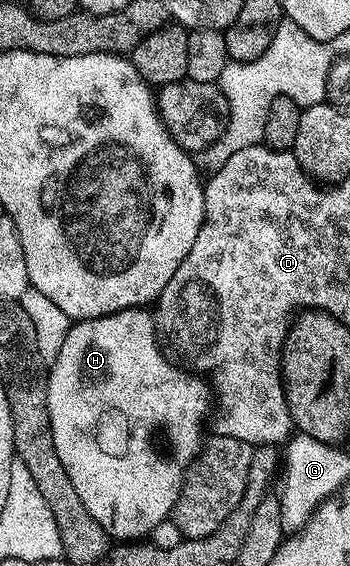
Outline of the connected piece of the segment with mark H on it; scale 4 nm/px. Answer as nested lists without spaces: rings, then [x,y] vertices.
[[[149,309],[121,310],[103,318],[83,318],[71,325],[64,337],[59,355],[48,366],[48,412],[52,424],[52,440],[56,444],[56,456],[60,456],[60,464],[64,464],[64,472],[68,472],[68,480],[72,480],[72,488],[80,495],[80,501],[107,534],[114,540],[142,540],[156,528],[156,524],[167,521],[174,513],[174,505],[182,487],[182,478],[190,463],[198,457],[204,442],[202,421],[206,418],[206,409],[212,406],[212,390],[204,386],[194,377],[185,374],[170,358],[163,353],[154,329],[154,316]]]

